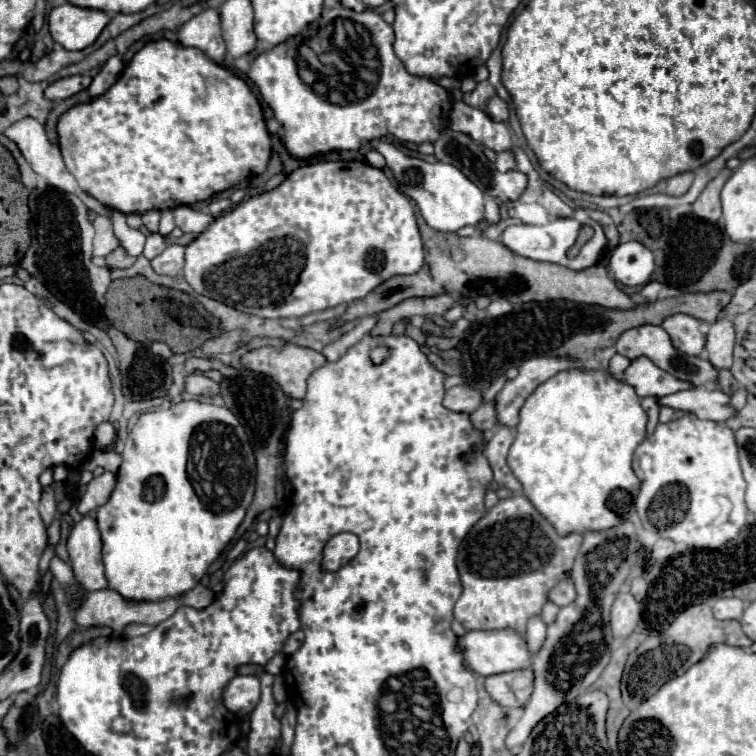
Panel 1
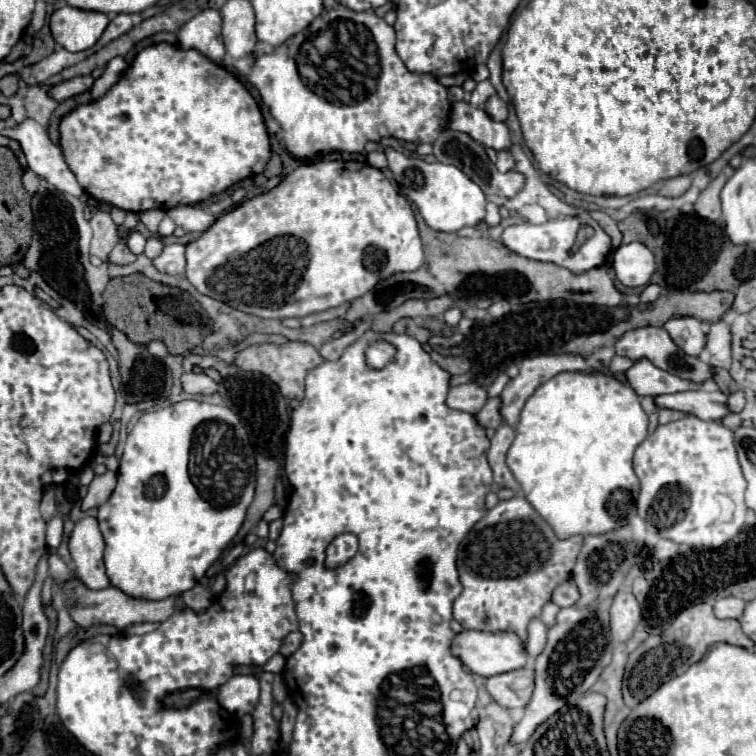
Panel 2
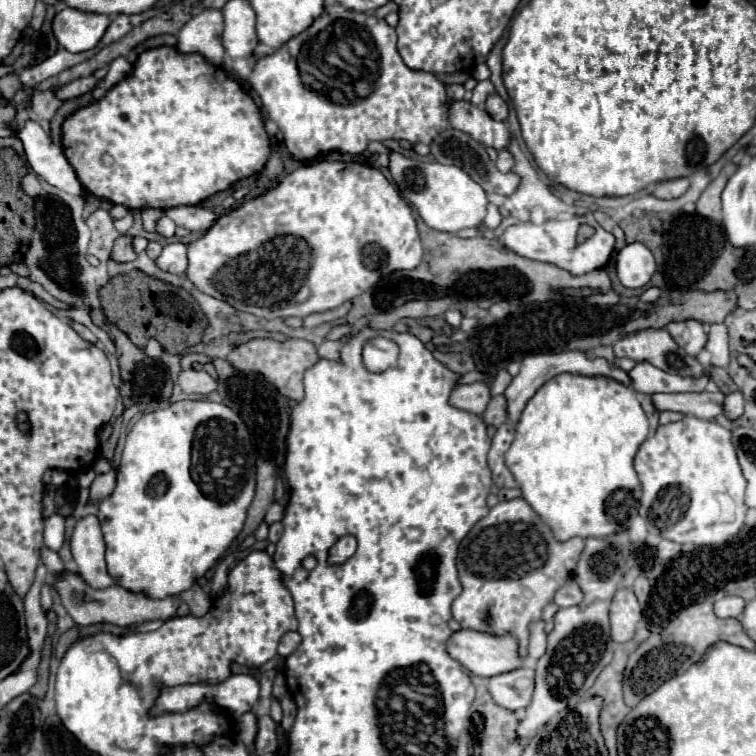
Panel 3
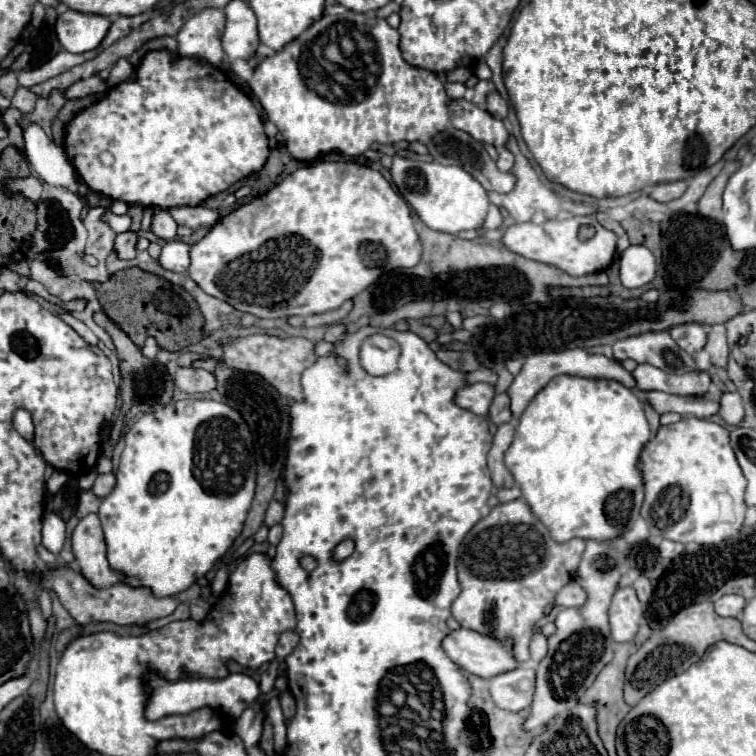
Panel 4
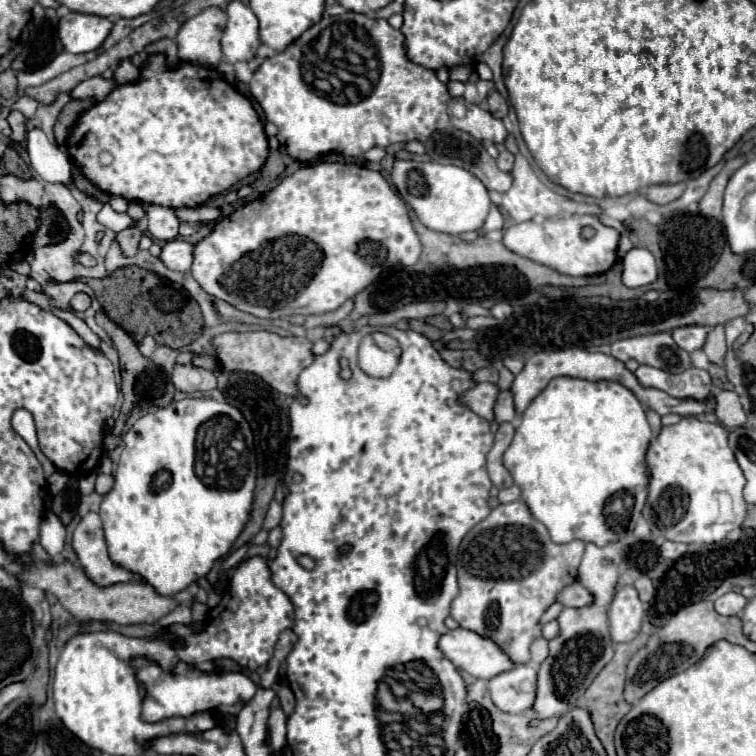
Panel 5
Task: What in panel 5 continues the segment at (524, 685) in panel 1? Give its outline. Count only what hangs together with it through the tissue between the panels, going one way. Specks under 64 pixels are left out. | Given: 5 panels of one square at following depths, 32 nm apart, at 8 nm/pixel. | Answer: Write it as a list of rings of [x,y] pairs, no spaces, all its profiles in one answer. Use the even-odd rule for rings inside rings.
[[[528,664],[514,666],[488,682],[494,704],[508,714],[522,714],[534,706],[538,670]]]

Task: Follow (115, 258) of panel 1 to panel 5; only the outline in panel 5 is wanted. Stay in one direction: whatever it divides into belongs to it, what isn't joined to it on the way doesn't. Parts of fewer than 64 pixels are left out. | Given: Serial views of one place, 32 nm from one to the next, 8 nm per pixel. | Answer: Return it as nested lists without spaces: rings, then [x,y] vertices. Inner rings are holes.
[[[142,218],[138,220],[136,226],[130,226],[116,234],[116,240],[126,256],[134,256],[138,252],[138,244],[140,244],[140,238],[144,236],[144,230],[146,230],[146,220]]]

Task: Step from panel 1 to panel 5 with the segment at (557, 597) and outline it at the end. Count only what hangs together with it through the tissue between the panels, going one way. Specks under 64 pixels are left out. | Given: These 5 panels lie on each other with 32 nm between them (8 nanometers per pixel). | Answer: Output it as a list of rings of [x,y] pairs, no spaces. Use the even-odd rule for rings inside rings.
[[[574,582],[572,586],[564,588],[560,592],[560,596],[556,598],[560,604],[564,606],[576,606],[576,608],[582,608],[582,606],[590,606],[594,602],[594,596],[578,582]]]

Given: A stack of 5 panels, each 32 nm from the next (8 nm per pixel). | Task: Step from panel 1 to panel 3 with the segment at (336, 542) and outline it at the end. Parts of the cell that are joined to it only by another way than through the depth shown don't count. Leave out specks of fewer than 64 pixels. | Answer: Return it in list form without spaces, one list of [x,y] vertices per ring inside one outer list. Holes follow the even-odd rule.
[[[352,536],[340,538],[330,550],[330,564],[342,564],[356,552],[356,540]]]

